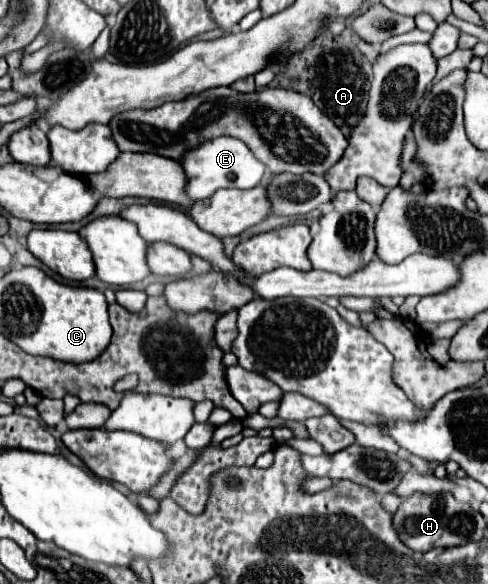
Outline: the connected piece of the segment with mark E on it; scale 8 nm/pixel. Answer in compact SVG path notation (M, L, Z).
M218 137L218 139L210 139L210 143L198 145L194 147L194 151L186 151L186 159L178 161L188 177L186 181L186 195L190 195L190 199L198 201L198 199L206 199L210 197L216 189L222 187L234 187L234 189L252 189L256 187L266 171L266 165L260 163L250 149L234 139L234 137Z

